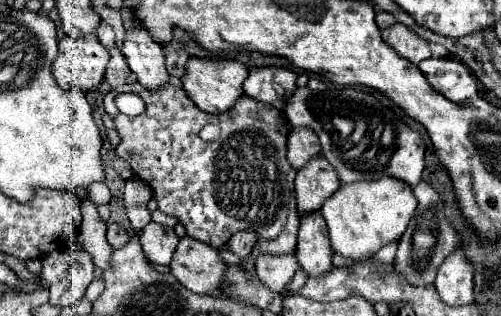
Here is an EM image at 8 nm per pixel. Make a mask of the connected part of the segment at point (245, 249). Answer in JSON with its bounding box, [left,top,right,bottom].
[228,232,256,260]

